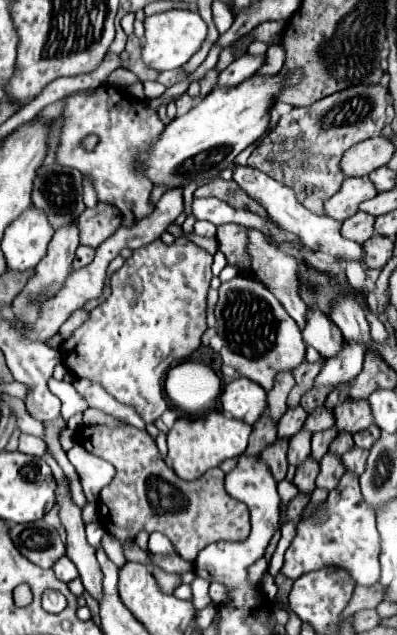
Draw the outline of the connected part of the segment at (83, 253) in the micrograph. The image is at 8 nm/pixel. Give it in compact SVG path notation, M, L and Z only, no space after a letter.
M79 246L77 248L77 256L75 256L75 262L73 262L73 268L83 268L85 264L89 264L95 256L95 250L91 246Z

